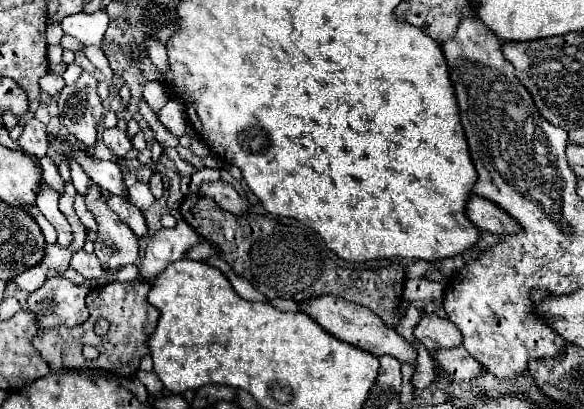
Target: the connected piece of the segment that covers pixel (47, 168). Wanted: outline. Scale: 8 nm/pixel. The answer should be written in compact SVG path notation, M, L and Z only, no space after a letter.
M45 155L45 157L41 157L39 159L41 161L41 169L43 169L43 179L45 179L45 183L51 187L51 189L55 189L57 193L61 193L63 195L63 189L65 189L65 181L61 179L61 175L59 175L59 171L57 171L57 167L53 165L53 161Z

